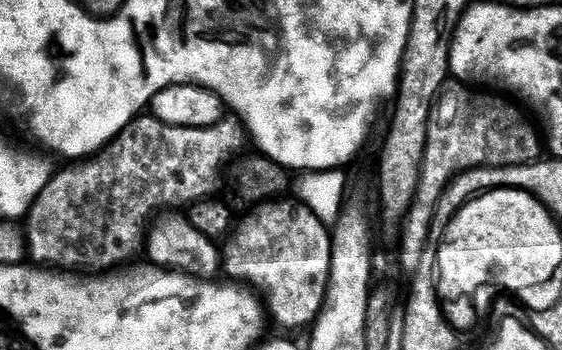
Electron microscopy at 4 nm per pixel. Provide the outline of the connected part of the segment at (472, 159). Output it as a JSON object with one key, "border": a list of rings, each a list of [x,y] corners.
{"border":[[[453,82],[442,91],[429,121],[429,133],[427,134],[427,146],[423,154],[423,166],[421,167],[421,182],[417,187],[419,206],[412,206],[403,226],[411,228],[425,228],[429,232],[432,226],[433,216],[436,213],[437,204],[447,185],[458,174],[465,172],[468,166],[484,166],[486,168],[513,168],[517,165],[527,165],[540,161],[543,154],[543,140],[537,137],[533,124],[512,104],[512,99],[504,100],[501,96],[492,96],[492,91],[478,90],[465,82]]]}

